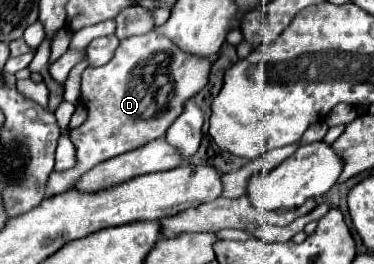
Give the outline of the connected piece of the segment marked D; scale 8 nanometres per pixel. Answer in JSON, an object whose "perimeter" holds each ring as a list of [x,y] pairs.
{"perimeter":[[[153,31],[123,39],[109,63],[87,67],[81,73],[81,101],[87,107],[87,119],[81,127],[71,129],[77,163],[67,171],[53,171],[45,195],[63,193],[95,165],[163,137],[169,125],[181,115],[185,101],[207,85],[209,69],[209,59],[187,55]]]}

